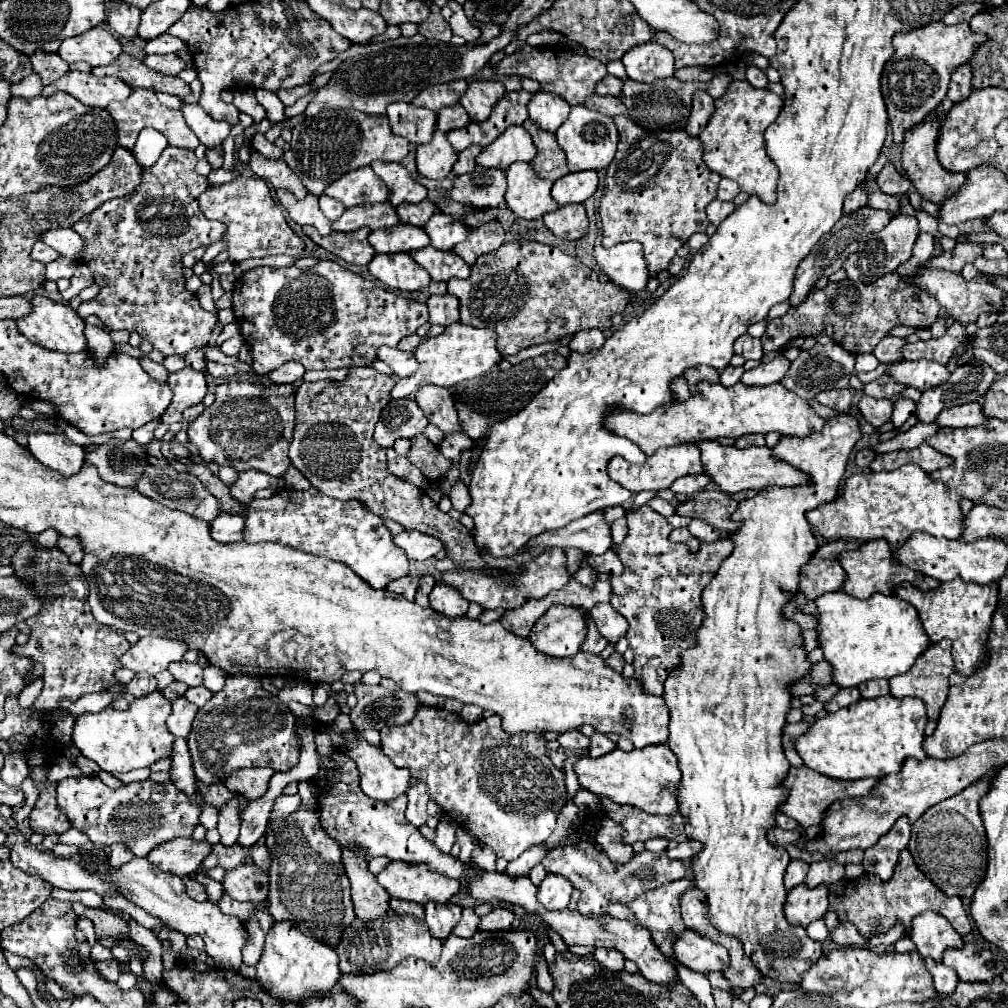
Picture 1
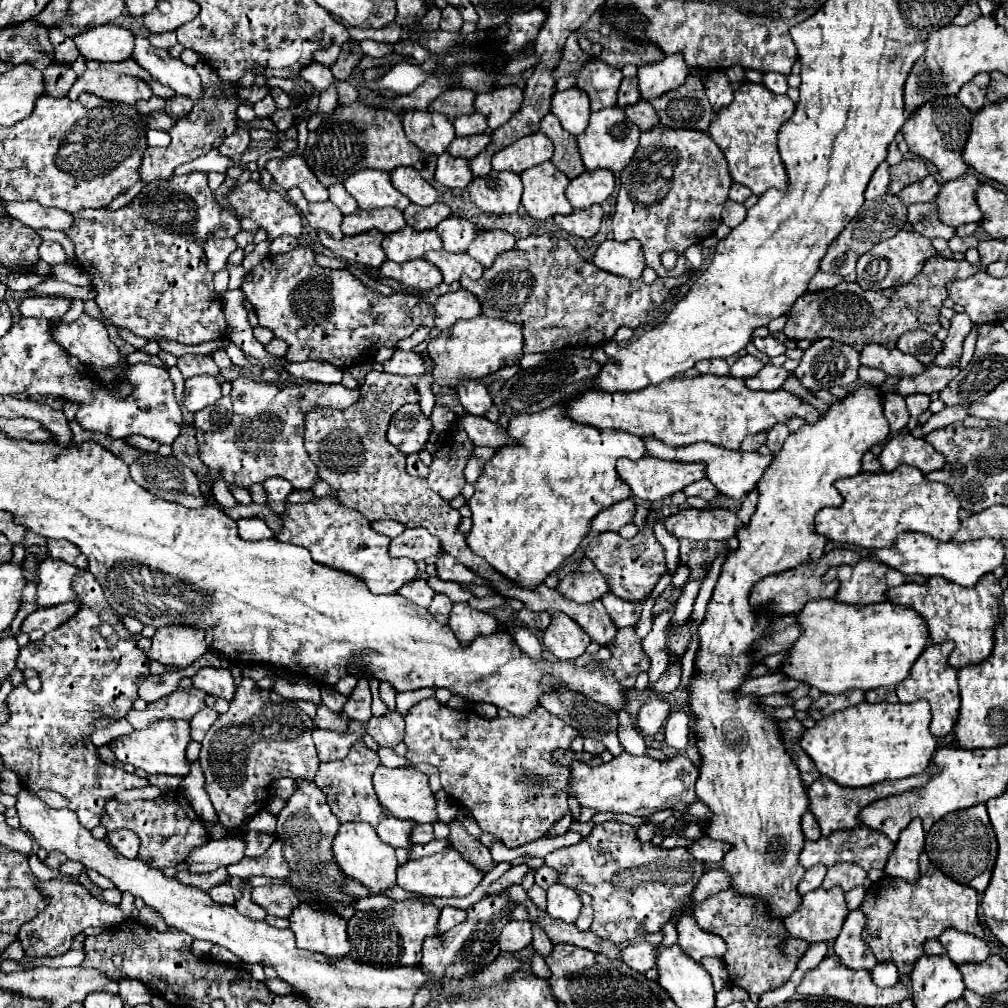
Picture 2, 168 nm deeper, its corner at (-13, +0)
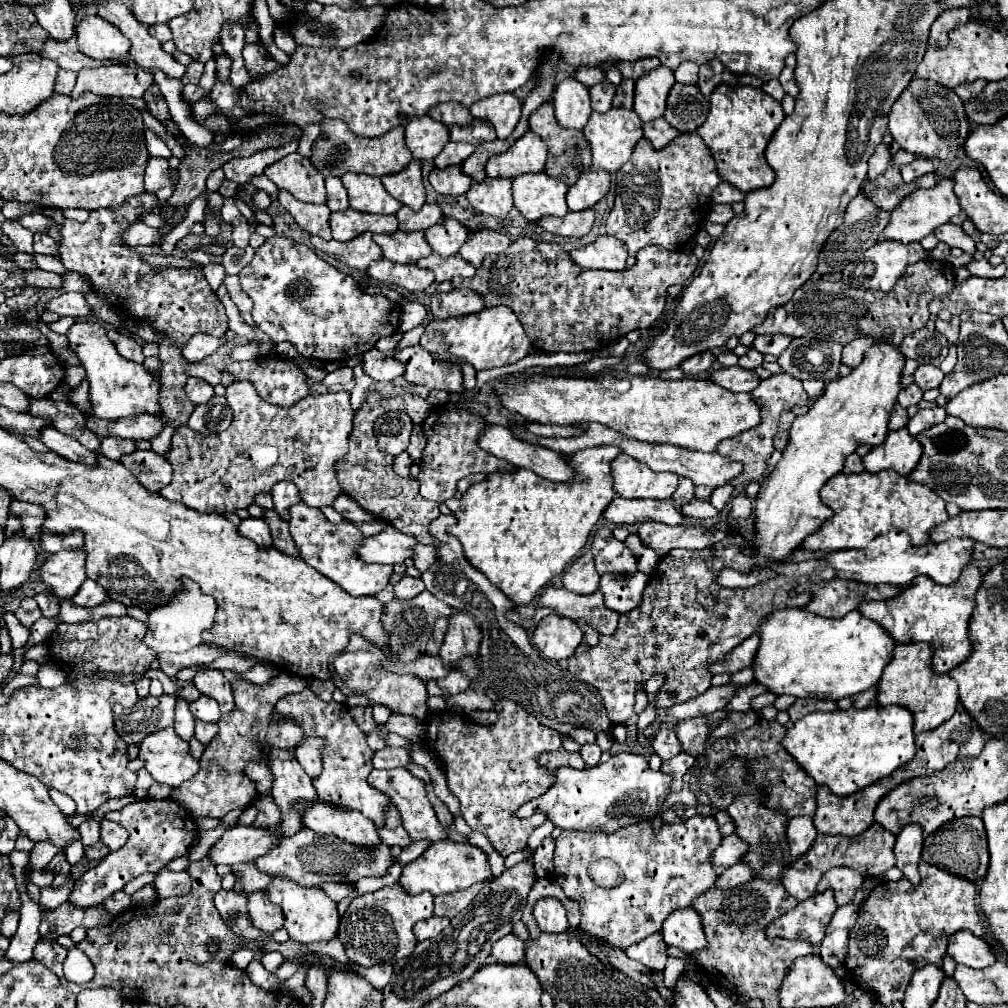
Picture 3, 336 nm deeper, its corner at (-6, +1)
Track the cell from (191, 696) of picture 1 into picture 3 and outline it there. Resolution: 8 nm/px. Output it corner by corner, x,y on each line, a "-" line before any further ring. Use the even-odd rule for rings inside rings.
201,696
199,700
191,702
189,710
191,710
191,714
195,718
199,718
203,722
217,722
219,716
221,716
221,712
217,708
217,702
213,698
209,698
209,696

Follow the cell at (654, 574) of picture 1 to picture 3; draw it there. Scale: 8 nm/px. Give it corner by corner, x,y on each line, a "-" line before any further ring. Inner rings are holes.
599,528
593,536
591,552
595,556
595,568
599,574
633,574
637,572
637,560
631,550
619,542
609,528

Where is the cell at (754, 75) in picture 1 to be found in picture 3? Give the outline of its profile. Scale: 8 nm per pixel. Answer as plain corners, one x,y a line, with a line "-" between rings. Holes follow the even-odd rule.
769,80
769,82
765,82
761,88
763,88
771,98
775,98
777,102
781,102
783,96
785,96
785,90
783,90
783,86
779,84
779,80

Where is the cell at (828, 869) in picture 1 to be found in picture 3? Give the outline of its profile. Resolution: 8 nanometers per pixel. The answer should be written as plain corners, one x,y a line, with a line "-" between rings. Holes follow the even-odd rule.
833,868
833,872
825,872
817,892
825,892
827,888
831,888
835,892
835,900
839,906
845,906
853,900
853,894
857,892
857,888
863,884
863,876
857,876
857,872
853,872
851,868

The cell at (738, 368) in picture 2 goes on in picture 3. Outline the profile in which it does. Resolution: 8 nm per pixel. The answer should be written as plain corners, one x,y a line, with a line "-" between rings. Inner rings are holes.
753,346
747,350
747,354
743,354
743,356
739,358
739,366
741,366
741,368
747,368
747,370
753,370
753,368
761,366
761,362
763,362
763,354
757,352

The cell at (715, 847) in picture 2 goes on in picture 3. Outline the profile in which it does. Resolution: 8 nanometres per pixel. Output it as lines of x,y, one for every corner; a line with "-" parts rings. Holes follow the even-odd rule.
737,834
725,836
721,842
721,848
717,848
717,852
713,852
713,866
729,868
733,864
739,864
743,860
743,856
747,854
747,850
749,850
749,844
743,842

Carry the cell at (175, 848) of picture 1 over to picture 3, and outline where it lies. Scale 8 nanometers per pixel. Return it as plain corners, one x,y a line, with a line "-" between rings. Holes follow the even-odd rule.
233,826
229,828
223,838
211,848
209,858
215,864
241,864
241,862
255,862
257,858
265,856
273,848
277,848
283,840
283,834
269,828
257,826

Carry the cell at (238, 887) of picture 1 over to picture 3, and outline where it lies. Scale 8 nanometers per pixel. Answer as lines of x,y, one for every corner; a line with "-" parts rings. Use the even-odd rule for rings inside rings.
253,892
249,896
249,914
253,926
265,934
273,934
275,930
283,928
285,922
281,908
269,904
269,900
265,900
265,892

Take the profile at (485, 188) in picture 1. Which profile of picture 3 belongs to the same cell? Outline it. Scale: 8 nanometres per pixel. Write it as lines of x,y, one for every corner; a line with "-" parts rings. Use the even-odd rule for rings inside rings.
485,178
483,182
473,182
473,186
465,196
469,204
481,214
507,216
507,212
513,208
511,180
505,178
499,180

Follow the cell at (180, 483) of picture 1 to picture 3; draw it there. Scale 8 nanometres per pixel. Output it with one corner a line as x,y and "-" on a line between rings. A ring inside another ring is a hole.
135,450
125,454
121,456
121,464
125,464
125,468
129,468
129,472
133,472
151,492
159,492
173,478
171,464
153,450

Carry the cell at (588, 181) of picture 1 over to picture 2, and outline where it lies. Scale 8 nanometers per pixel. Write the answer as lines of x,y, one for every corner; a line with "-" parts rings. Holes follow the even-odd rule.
608,169
584,171
570,181
566,197
574,209
588,209
594,203
602,203
614,189
614,175

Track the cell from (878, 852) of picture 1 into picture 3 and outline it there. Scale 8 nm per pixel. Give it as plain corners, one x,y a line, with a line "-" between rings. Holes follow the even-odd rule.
909,824
897,834
897,844
895,844
895,856
897,856
897,868
905,874
905,878
917,886
921,882
917,864
921,860
921,850
923,850
923,830
919,824

